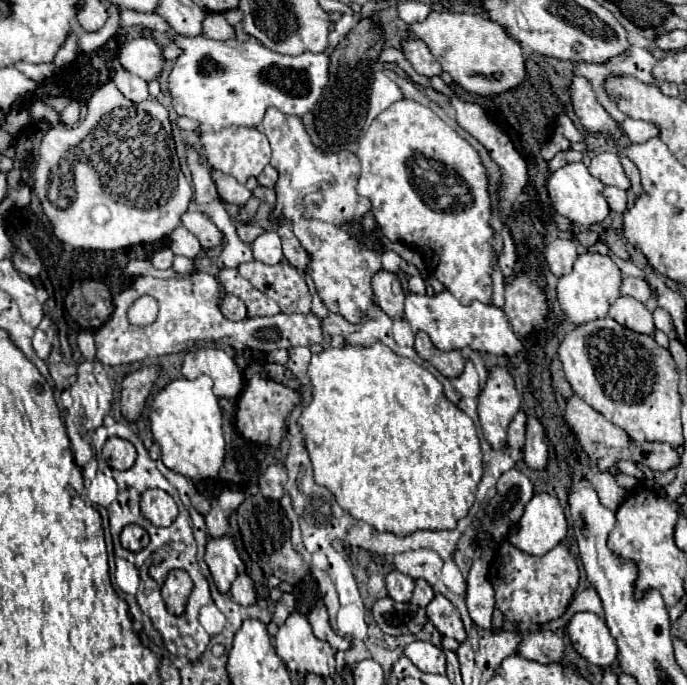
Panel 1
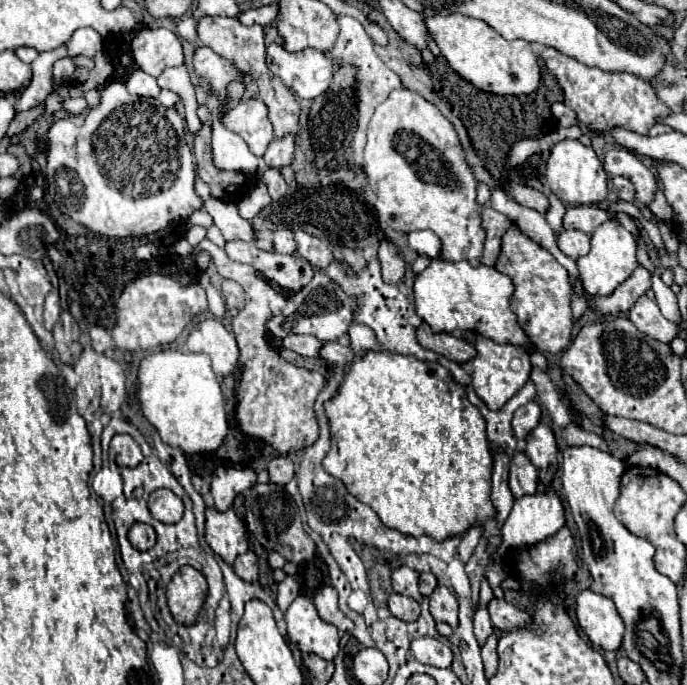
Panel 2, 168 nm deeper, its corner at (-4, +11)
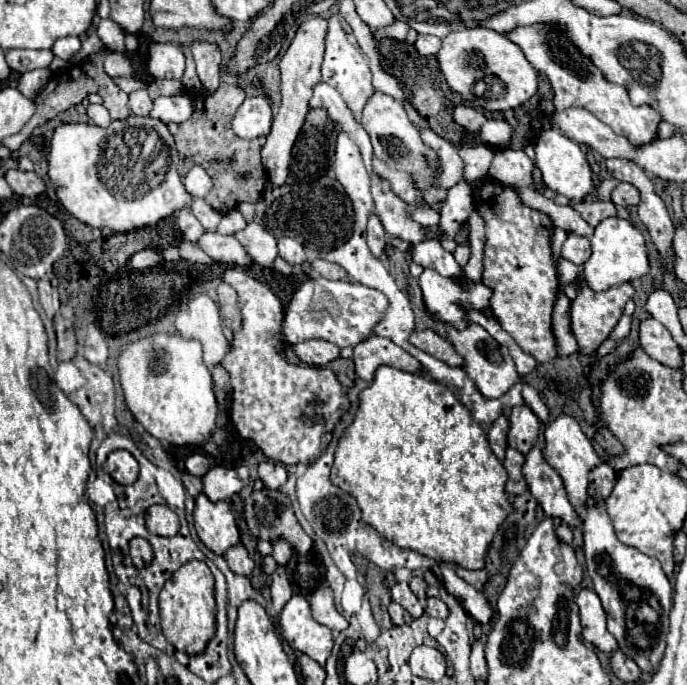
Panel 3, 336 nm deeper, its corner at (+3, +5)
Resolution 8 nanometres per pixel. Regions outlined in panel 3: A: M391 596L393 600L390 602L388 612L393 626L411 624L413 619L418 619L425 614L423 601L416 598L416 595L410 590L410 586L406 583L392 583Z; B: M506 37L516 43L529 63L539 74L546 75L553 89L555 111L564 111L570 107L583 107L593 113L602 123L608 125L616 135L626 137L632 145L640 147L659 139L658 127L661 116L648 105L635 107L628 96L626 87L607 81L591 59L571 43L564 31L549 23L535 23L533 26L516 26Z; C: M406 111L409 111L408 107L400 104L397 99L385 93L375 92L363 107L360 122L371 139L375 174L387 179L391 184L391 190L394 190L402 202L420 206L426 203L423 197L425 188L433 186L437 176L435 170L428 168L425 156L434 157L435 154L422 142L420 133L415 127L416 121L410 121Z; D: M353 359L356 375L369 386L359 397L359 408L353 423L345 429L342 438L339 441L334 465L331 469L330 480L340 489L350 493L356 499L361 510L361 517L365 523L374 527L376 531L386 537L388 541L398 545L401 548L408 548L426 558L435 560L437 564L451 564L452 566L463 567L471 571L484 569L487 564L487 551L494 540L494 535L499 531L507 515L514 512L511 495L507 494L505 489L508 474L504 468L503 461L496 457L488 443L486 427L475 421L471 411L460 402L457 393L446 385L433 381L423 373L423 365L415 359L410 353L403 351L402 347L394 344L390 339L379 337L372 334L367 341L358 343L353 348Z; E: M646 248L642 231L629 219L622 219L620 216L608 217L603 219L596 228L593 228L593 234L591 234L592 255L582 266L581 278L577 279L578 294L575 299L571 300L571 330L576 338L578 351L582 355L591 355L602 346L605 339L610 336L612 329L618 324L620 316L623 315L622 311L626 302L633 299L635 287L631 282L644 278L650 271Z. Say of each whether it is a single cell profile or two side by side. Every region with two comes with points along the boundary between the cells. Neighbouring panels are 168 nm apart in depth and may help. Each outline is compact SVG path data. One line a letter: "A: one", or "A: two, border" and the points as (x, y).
A: two, border (393, 601), (397, 602), (413, 618)
B: one
C: one
D: two, border (422, 373), (408, 372), (383, 364), (374, 373), (373, 379), (369, 384)
E: two, border (581, 277), (594, 290), (604, 290), (614, 284), (630, 282)

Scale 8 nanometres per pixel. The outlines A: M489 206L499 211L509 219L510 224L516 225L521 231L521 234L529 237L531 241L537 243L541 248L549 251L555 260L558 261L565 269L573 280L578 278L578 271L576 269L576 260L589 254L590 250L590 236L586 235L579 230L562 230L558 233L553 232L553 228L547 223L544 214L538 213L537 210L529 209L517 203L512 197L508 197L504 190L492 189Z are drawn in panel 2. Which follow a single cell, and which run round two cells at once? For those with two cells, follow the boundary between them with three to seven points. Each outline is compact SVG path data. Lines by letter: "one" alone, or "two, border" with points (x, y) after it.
A: two, border (557, 233), (555, 236), (556, 245), (564, 254), (575, 260)

